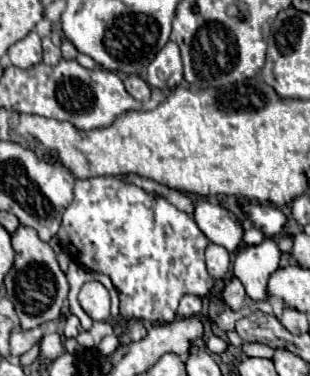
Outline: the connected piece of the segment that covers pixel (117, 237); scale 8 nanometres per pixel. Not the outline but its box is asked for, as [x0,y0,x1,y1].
[58,176,216,322]

